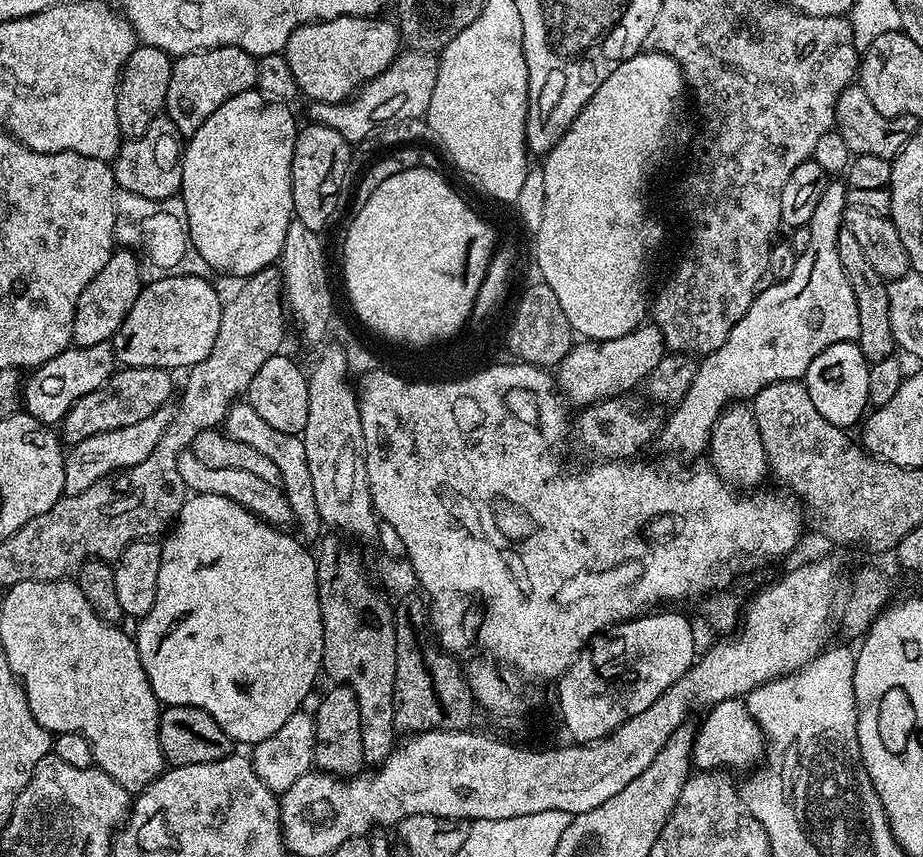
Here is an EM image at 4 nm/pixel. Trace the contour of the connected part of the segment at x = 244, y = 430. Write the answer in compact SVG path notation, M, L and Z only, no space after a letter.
M237 402L232 405L228 416L224 419L223 427L228 435L238 438L238 442L246 442L248 446L254 446L254 450L266 454L266 458L270 458L270 462L278 466L282 491L288 497L295 523L297 525L300 523L299 535L305 541L312 539L315 541L321 535L322 525L320 516L316 513L318 502L314 502L314 485L310 479L310 466L306 463L306 446L303 439L294 434L282 434L282 430L274 430L274 426L270 426L254 411L254 406L250 406L247 402Z

